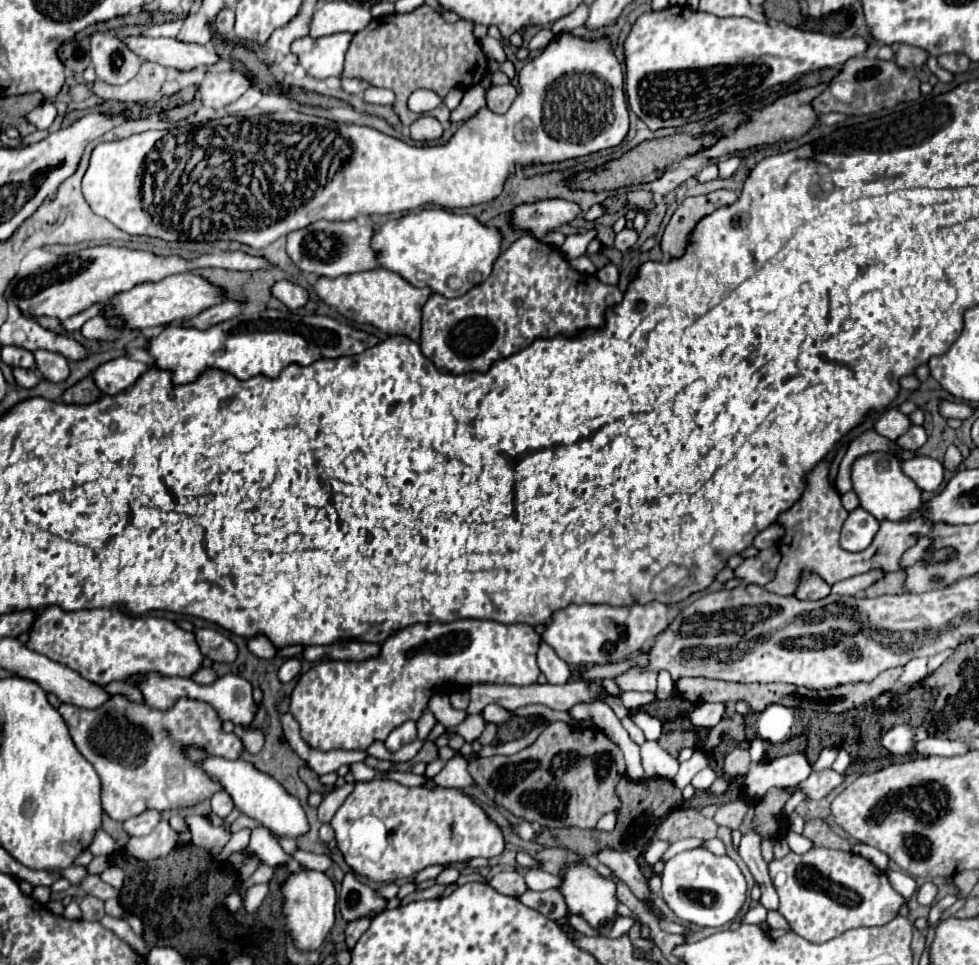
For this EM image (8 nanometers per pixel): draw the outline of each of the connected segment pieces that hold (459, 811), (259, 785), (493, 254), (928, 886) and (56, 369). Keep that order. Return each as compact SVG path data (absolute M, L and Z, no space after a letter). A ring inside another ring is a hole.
M373 779L357 783L331 819L339 851L347 865L369 881L407 879L437 863L463 863L471 857L495 857L503 851L503 833L465 793L447 787L405 787Z
M189 749L187 753L189 753L191 759L201 761L201 767L211 777L215 777L215 779L221 781L221 785L225 787L225 791L231 795L235 807L243 815L259 821L263 827L267 827L269 831L273 831L277 835L287 835L287 837L293 837L295 839L295 837L307 833L309 825L307 825L307 817L305 817L305 811L303 811L299 799L295 799L293 795L289 795L271 775L257 771L251 763L247 763L243 759L225 761L221 757L207 757L199 749Z
M423 209L407 213L399 219L391 219L379 227L373 235L373 249L379 253L381 267L399 273L413 287L431 287L433 293L443 297L461 297L471 287L483 283L501 255L501 231L487 227L473 215L459 215L445 209ZM457 275L463 279L463 287L451 291L447 279Z
M925 883L925 885L921 885L917 889L917 901L921 905L931 905L933 899L935 899L935 895L937 895L937 887L933 883Z
M37 351L35 365L37 365L41 377L51 383L63 383L69 377L69 361L59 353Z

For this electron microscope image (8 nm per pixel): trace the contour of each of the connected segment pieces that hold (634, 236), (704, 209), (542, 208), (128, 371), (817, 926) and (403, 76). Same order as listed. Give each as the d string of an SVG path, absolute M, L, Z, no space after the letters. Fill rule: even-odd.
M625 227L621 233L617 233L615 237L615 249L619 251L629 251L639 239L639 233L633 227Z
M719 189L707 195L697 195L697 197L687 197L683 203L679 203L677 211L673 213L669 225L665 227L665 233L661 237L661 249L663 253L669 253L671 257L679 257L685 249L685 241L693 225L713 213L715 209L729 205L737 199L735 191L729 189Z
M547 199L531 205L519 205L513 209L513 227L523 229L537 239L545 237L547 231L571 223L581 215L581 207L563 199Z
M119 357L113 359L105 365L101 365L93 377L97 381L97 387L105 393L105 395L117 395L129 387L133 387L139 377L149 369L149 365L133 361L129 357Z
M813 847L803 855L789 853L783 859L773 859L769 863L769 873L779 893L779 913L787 919L791 931L805 937L811 943L825 943L853 927L885 925L899 915L899 907L903 905L903 897L891 887L887 875L881 869L877 869L869 859L849 851Z
M423 5L411 13L387 15L373 19L361 33L353 35L345 55L343 77L359 77L375 87L387 87L397 95L395 111L403 125L411 125L421 115L409 111L407 99L415 89L433 89L445 97L451 87L469 89L487 73L487 57L473 37L471 21L445 21L435 9Z

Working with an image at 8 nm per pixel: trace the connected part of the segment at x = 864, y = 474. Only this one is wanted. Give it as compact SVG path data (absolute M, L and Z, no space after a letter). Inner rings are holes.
M869 453L865 457L859 457L853 463L851 479L853 479L853 491L857 493L861 507L869 511L877 521L911 519L923 505L921 489L913 485L909 477L905 477L897 457L893 457L891 453Z

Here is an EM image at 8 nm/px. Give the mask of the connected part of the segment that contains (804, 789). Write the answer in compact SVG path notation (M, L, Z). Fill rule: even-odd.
M823 769L823 771L813 771L805 781L793 785L793 787L785 787L787 793L805 793L809 799L823 799L833 787L837 787L841 781L845 779L845 775L835 773L833 769Z

